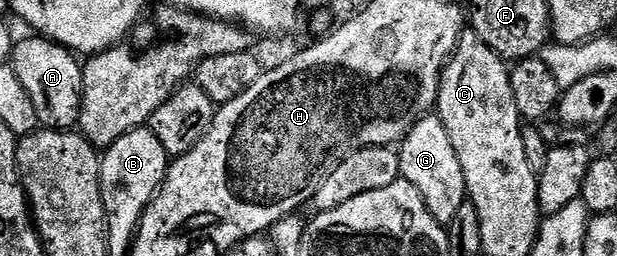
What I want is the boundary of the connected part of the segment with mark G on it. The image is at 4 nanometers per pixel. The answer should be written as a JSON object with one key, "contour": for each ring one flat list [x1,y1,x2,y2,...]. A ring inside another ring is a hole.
{"contour":[[439,116,421,117,408,136,399,142,398,152,401,178,418,187,418,195,422,195,430,215,434,215,439,225,451,225,454,215,458,215,458,207,466,204,468,188,462,175,462,163,458,163,458,155,450,143,450,135]]}

